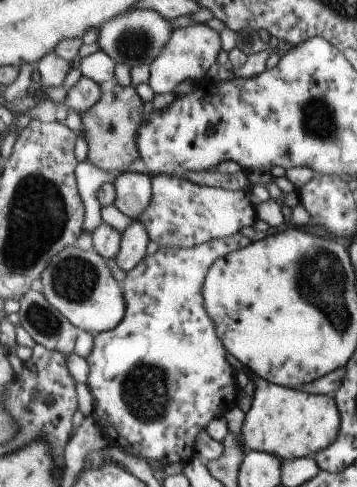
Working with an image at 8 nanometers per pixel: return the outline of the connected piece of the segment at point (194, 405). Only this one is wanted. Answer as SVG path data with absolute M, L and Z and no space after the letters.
M240 233L216 239L192 248L180 248L175 246L160 246L160 249L154 255L146 255L130 272L126 273L124 285L124 298L126 310L124 318L117 327L112 330L96 334L93 339L93 349L90 356L86 359L89 366L89 385L94 395L93 419L95 423L102 427L104 439L107 440L107 446L115 446L129 454L134 454L140 458L154 459L160 461L162 465L168 466L171 463L180 463L184 465L196 457L195 440L200 430L204 430L217 416L225 414L237 407L238 388L234 382L234 368L226 359L226 349L222 346L220 339L216 334L214 323L208 316L204 306L203 286L210 270L210 267L219 259L233 252L242 250L252 241L248 237L243 237Z

